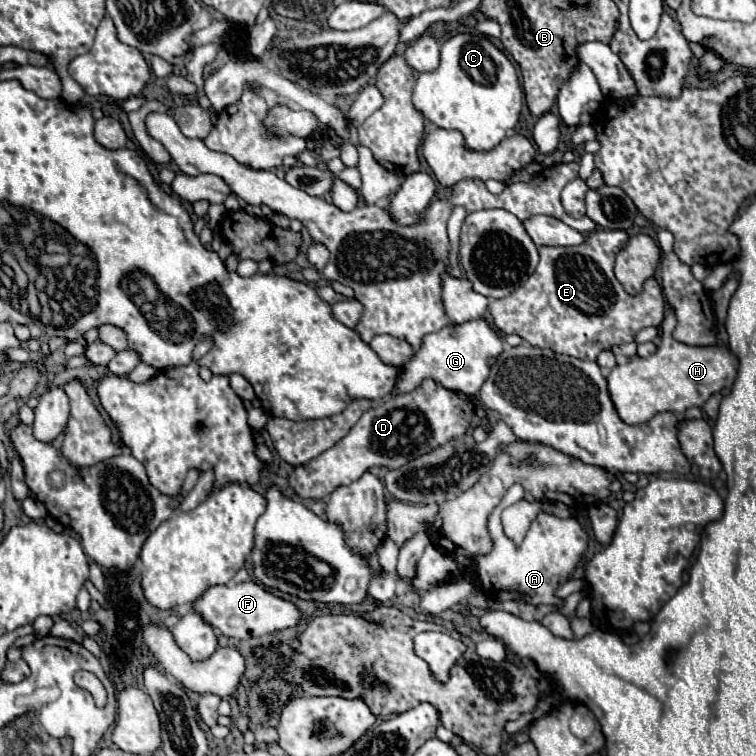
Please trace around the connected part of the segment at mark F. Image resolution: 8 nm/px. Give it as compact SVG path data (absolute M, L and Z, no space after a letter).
M248 580L242 584L230 584L230 586L212 586L204 592L204 596L194 604L194 610L216 630L220 630L228 638L254 638L272 634L276 630L292 628L302 620L302 612L292 602L274 596L264 586Z

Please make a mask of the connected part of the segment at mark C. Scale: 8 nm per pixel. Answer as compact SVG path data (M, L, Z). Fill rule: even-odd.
M462 32L462 34L448 38L442 44L440 64L434 72L420 72L418 74L412 102L424 114L424 118L428 118L438 128L460 130L466 140L466 146L470 150L492 150L518 124L520 110L522 110L522 90L518 84L516 70L504 52L500 52L486 36Z

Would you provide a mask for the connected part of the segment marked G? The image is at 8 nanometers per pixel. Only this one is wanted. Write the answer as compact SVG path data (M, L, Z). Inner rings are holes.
M486 318L468 320L464 324L448 324L440 332L428 334L424 338L420 350L402 367L399 372L396 390L400 394L412 392L420 386L422 380L432 378L440 386L456 392L464 392L476 396L480 386L486 382L490 374L490 366L500 356L504 340L500 334L486 322Z

